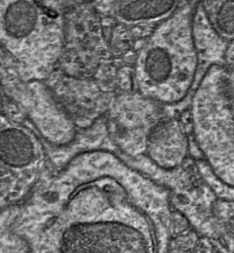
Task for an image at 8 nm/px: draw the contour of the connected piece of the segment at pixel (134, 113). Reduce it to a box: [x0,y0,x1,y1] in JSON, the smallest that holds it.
[107,91,170,157]

